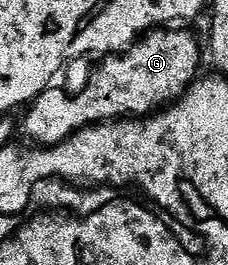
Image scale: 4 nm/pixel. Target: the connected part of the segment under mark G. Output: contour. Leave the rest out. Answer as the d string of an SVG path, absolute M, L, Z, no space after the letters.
M188 28L151 29L120 53L102 56L101 66L94 71L85 89L74 97L58 87L36 94L35 100L24 110L25 122L22 125L20 122L20 132L22 129L33 140L30 142L48 147L58 145L88 125L147 117L166 108L189 90L201 65L201 49L185 29Z

